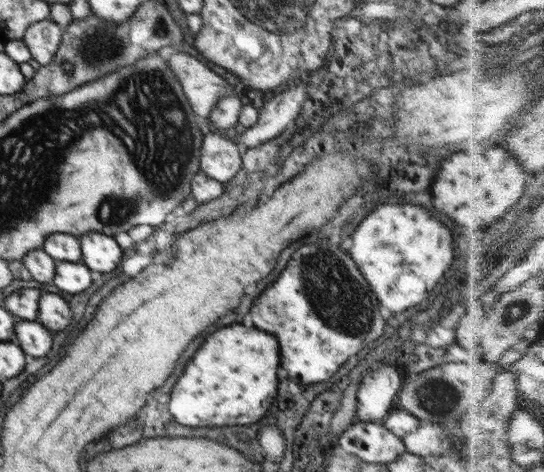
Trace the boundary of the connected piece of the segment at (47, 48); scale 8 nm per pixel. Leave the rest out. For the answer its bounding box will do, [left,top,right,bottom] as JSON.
[23,19,62,66]

